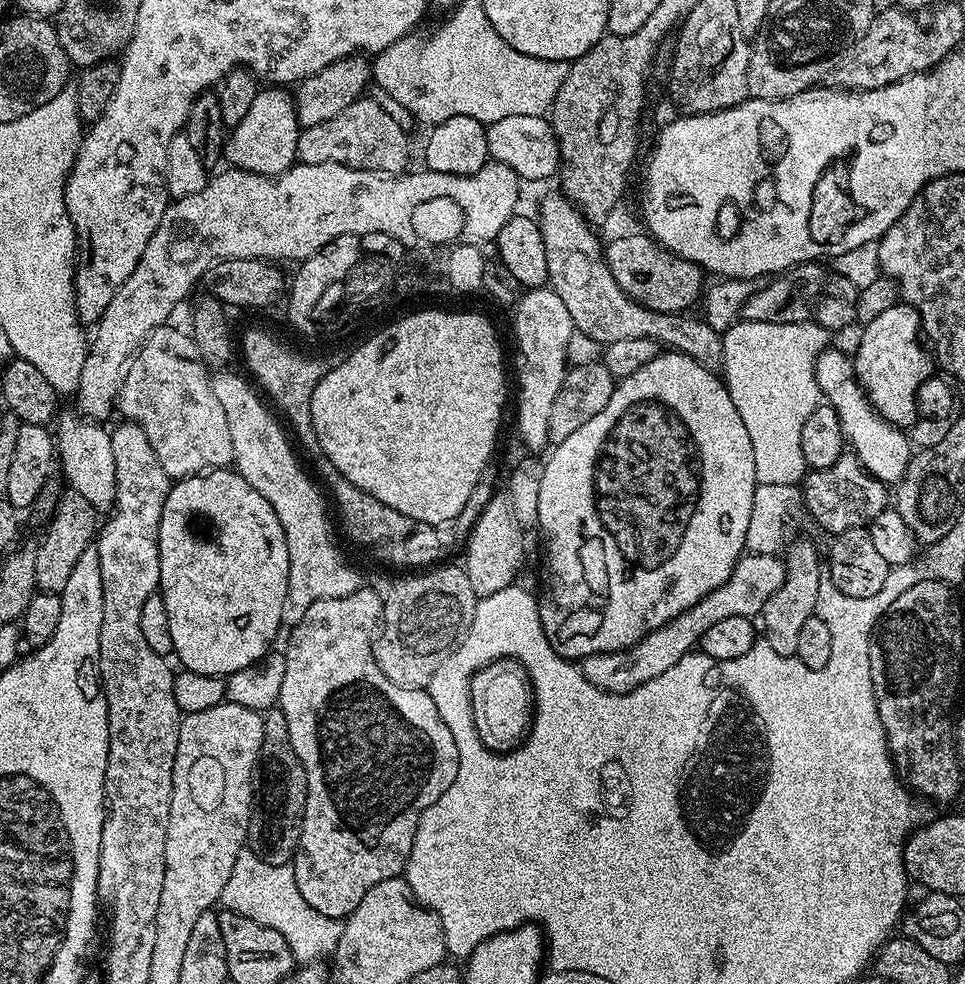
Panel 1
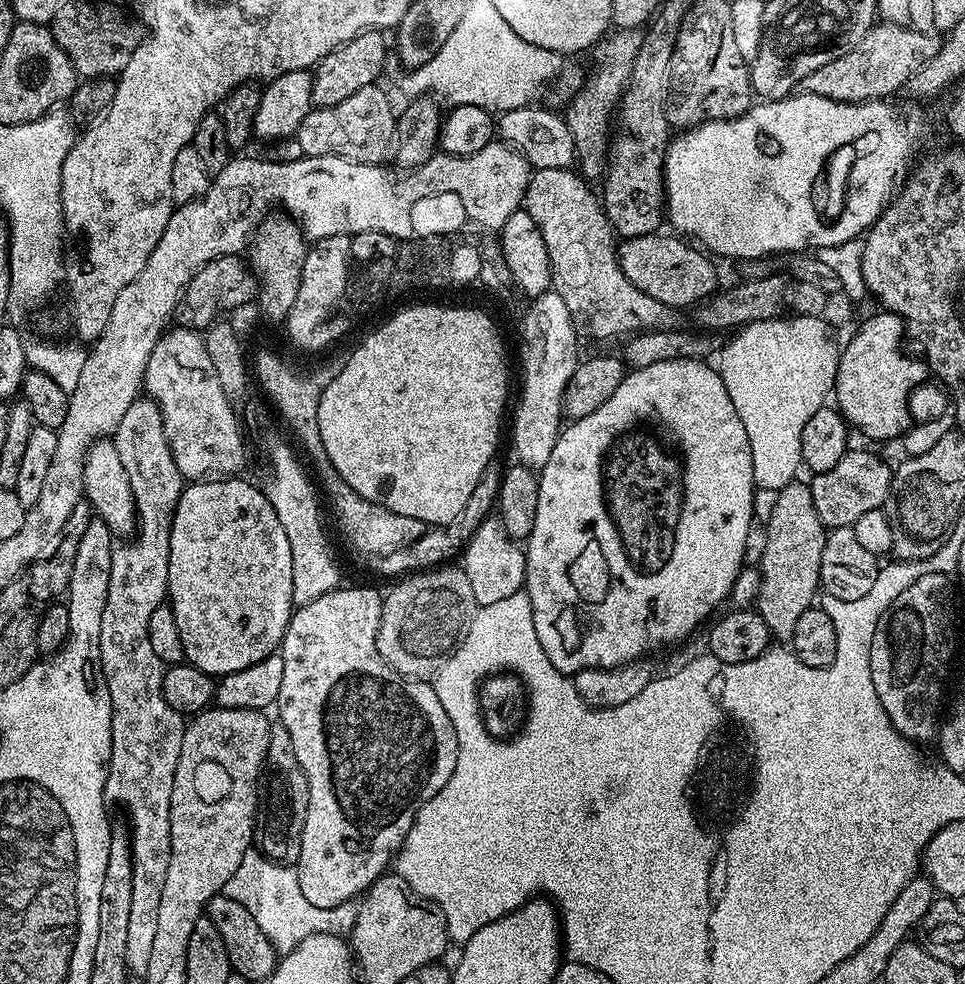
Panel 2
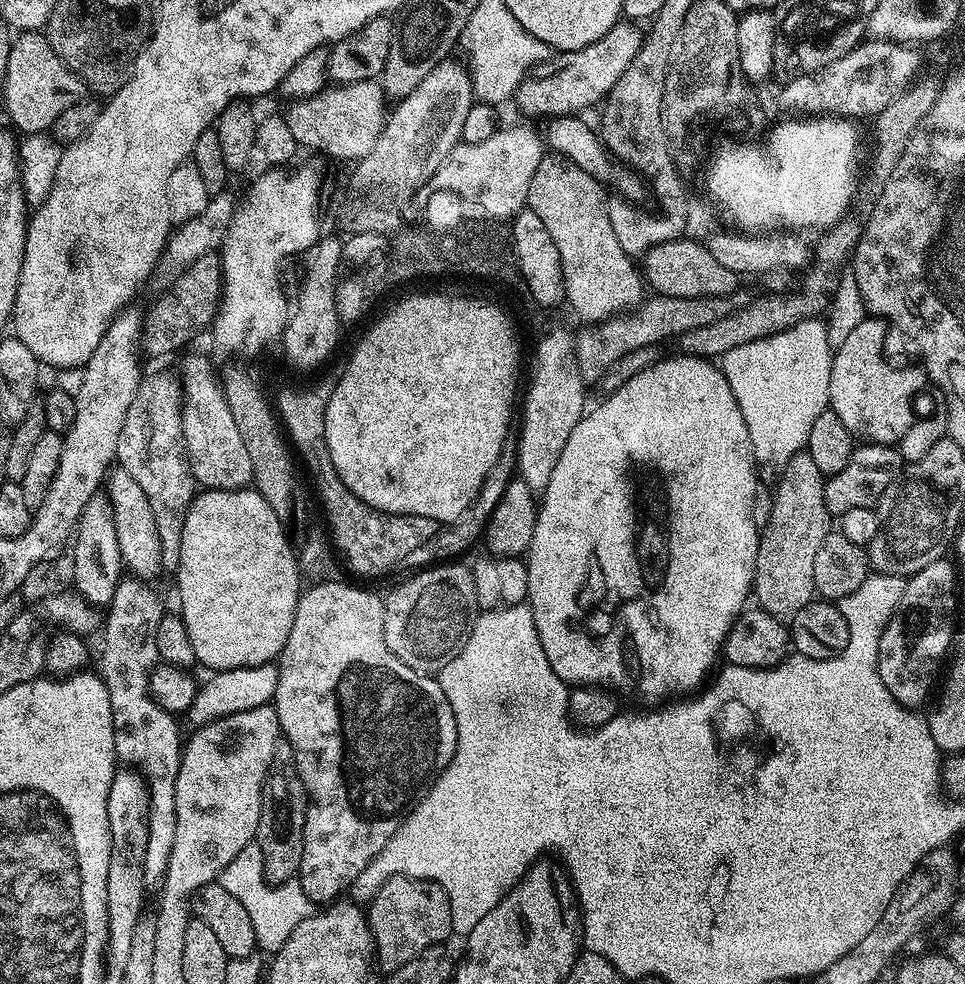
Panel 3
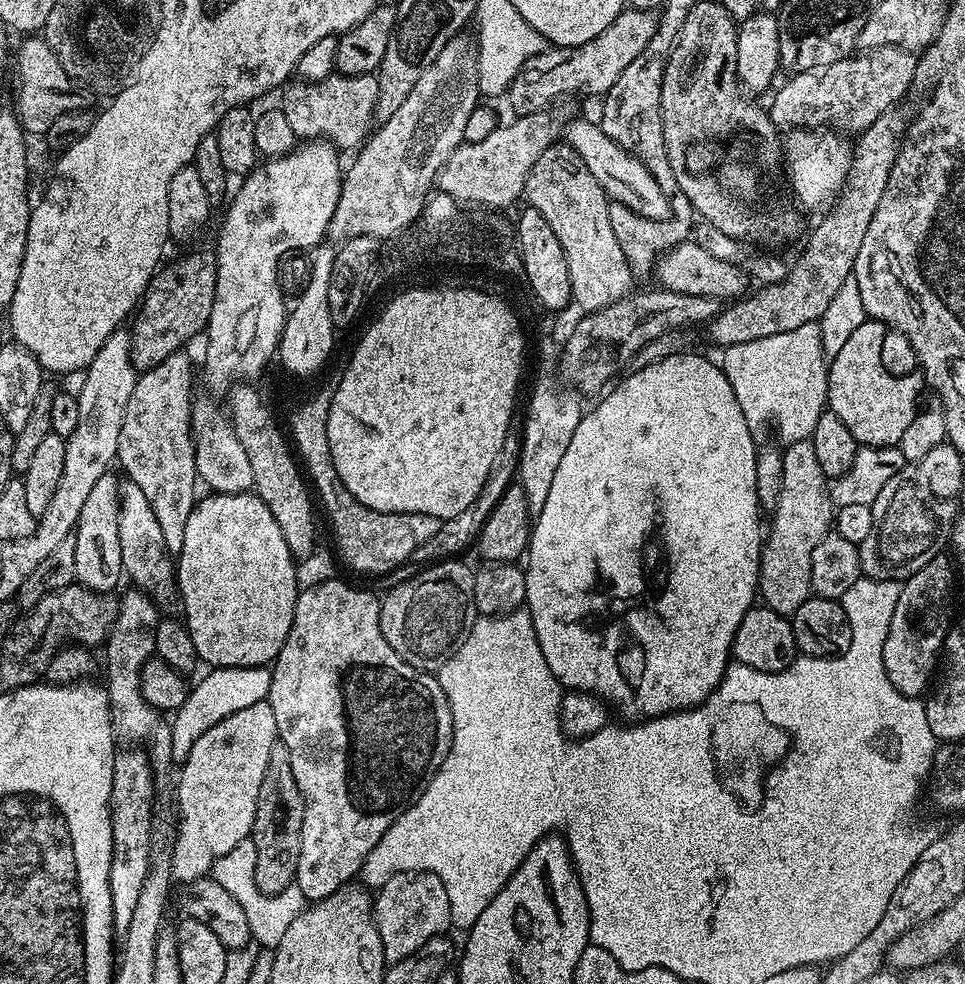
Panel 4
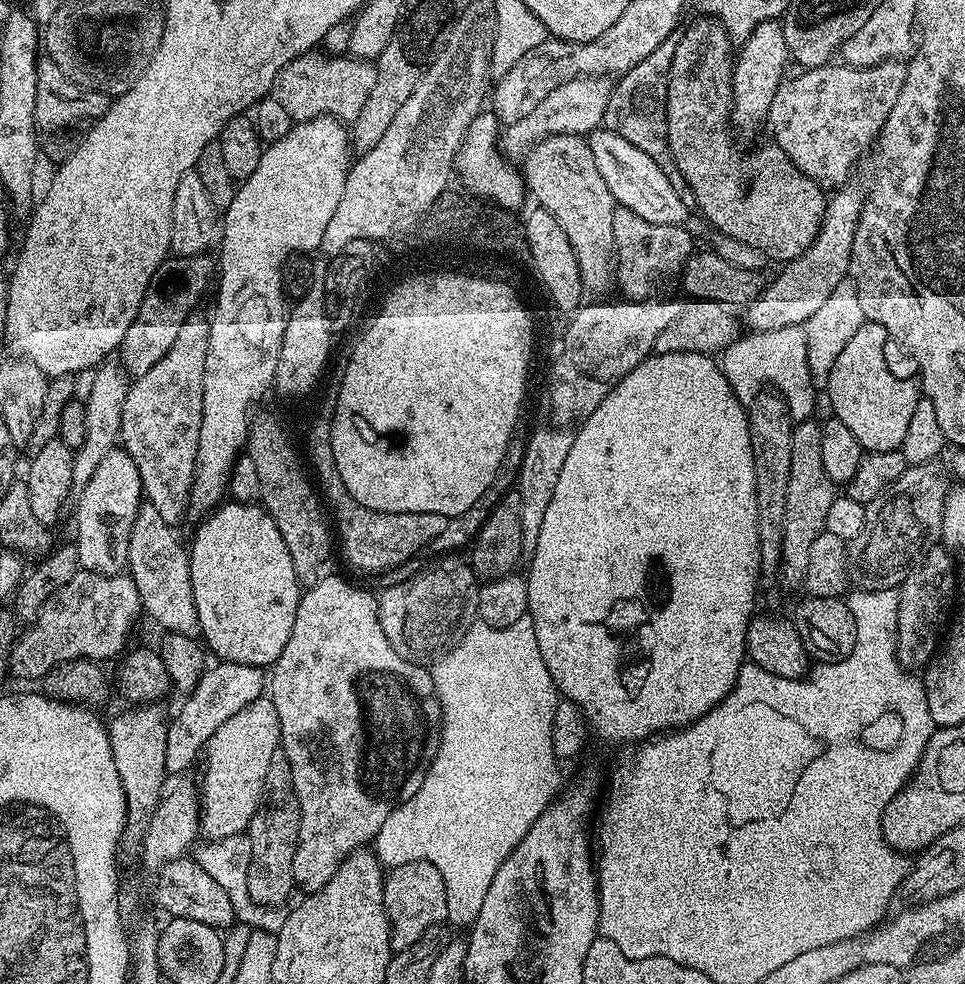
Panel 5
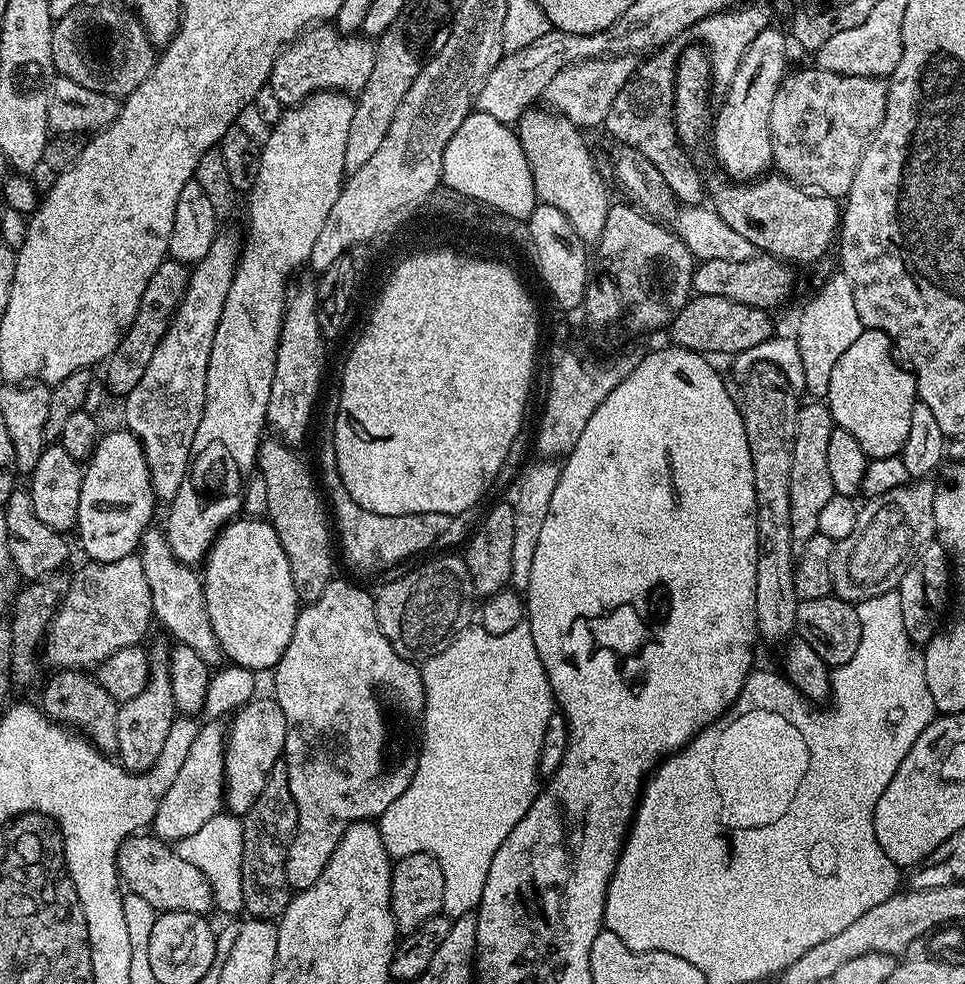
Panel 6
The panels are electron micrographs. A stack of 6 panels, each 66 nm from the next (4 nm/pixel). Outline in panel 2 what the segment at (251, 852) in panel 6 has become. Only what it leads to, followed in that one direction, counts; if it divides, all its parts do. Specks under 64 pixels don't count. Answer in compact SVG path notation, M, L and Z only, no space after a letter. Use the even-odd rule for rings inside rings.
M276 722L270 727L264 762L266 767L256 797L254 844L267 860L292 866L302 850L302 830L306 826L308 809L308 783L294 754L294 742L290 742L290 734L286 734L286 726L282 723Z

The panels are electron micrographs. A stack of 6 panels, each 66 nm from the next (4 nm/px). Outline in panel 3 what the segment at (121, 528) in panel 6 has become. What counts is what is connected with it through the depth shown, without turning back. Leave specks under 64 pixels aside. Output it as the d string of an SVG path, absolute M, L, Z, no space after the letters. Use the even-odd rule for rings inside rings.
M97 494L93 500L86 502L86 510L82 510L74 529L74 543L71 545L70 554L74 558L75 591L88 602L112 600L116 585L122 579L122 561L118 550L118 534L114 534L112 510L103 495Z

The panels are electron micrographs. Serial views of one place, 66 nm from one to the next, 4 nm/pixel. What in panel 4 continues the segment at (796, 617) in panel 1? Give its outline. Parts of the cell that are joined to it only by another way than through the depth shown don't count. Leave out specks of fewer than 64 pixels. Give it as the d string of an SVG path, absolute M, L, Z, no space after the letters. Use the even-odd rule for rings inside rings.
M811 439L799 440L783 449L782 490L774 509L772 529L767 529L760 557L758 596L779 616L791 617L813 595L810 558L814 546L826 538L834 524L834 505L829 477L822 474Z

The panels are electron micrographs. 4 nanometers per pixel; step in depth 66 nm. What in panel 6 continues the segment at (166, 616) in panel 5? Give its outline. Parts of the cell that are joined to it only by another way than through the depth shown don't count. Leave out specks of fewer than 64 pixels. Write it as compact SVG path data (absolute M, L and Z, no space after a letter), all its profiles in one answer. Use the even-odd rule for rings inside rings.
M156 526L149 527L140 540L138 555L142 562L142 570L146 570L146 582L152 595L153 617L168 630L176 644L190 646L190 650L198 653L210 666L221 663L220 643L214 634L214 626L210 626L210 614L206 614L206 598L204 597L204 581L195 567L183 564L170 550L170 542L163 531Z

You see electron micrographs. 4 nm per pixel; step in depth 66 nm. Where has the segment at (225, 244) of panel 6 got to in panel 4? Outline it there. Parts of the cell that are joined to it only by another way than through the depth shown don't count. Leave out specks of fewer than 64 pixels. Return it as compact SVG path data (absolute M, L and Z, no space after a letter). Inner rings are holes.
M181 350L170 354L158 366L141 371L136 377L134 394L130 394L130 402L126 406L126 418L122 418L122 434L118 438L116 460L124 467L129 481L146 494L150 506L154 506L154 514L158 518L158 526L162 526L162 534L166 538L169 552L179 554L182 550L182 538L186 538L186 518L190 518L196 507L198 493L198 449L192 434L192 360L187 351Z

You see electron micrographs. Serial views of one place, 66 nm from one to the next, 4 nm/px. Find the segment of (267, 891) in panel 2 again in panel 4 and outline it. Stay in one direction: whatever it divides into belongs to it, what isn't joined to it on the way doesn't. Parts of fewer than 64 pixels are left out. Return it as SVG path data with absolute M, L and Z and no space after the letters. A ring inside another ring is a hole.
M249 838L240 842L238 846L234 846L230 854L218 858L218 862L212 867L210 876L218 882L218 886L223 886L238 901L238 906L242 906L242 911L246 914L246 922L250 922L252 940L261 949L274 950L282 942L282 938L286 938L286 930L290 930L290 924L304 913L306 901L302 890L298 890L296 883L290 885L284 892L265 894L260 891L256 886L257 866L258 850Z

